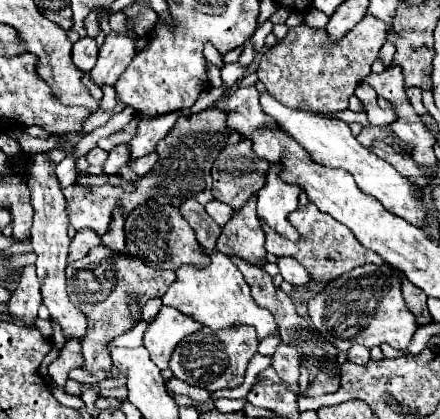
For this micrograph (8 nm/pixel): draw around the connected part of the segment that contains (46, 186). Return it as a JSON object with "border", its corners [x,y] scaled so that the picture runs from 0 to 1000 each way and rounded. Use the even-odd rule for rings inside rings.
{"border":[[[102,363],[75,368],[66,401],[61,401],[61,439],[70,453],[70,492],[80,501],[75,539],[70,539],[70,587],[84,606],[84,663],[93,673],[93,706],[98,726],[111,735],[116,764],[134,768],[148,802],[189,802],[198,788],[198,759],[157,721],[152,678],[148,678],[148,640],[152,640],[152,597],[157,597],[157,520],[152,520],[152,487],[148,468],[134,449],[134,430],[125,415],[125,387],[111,382]]]}

